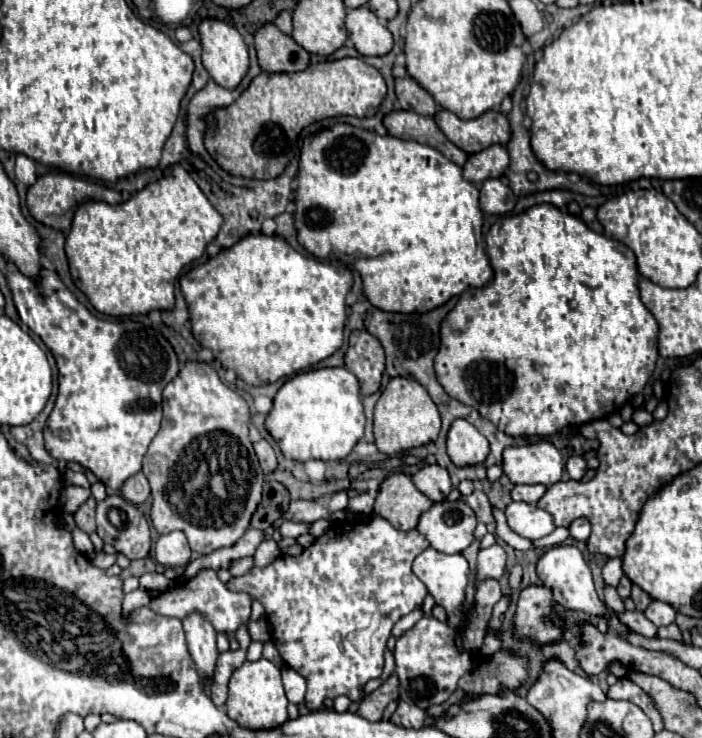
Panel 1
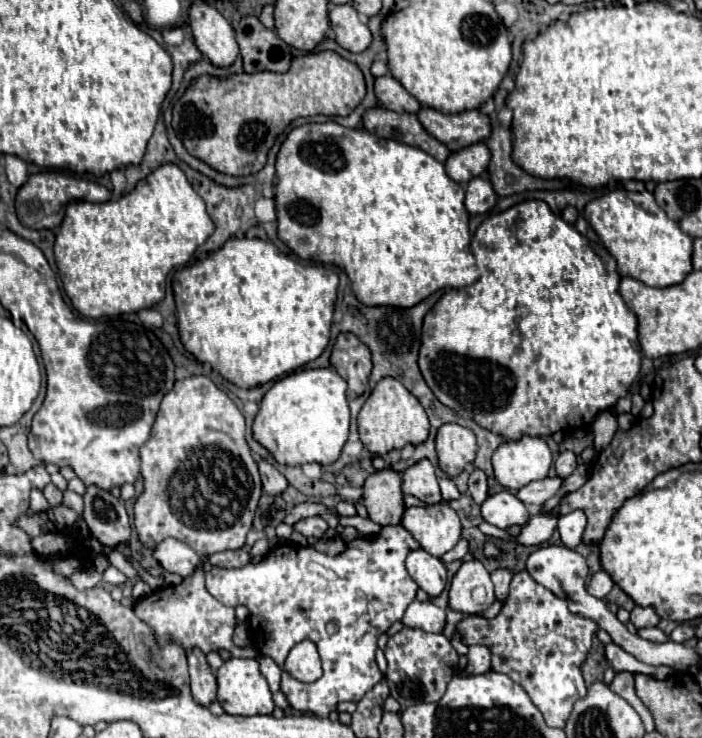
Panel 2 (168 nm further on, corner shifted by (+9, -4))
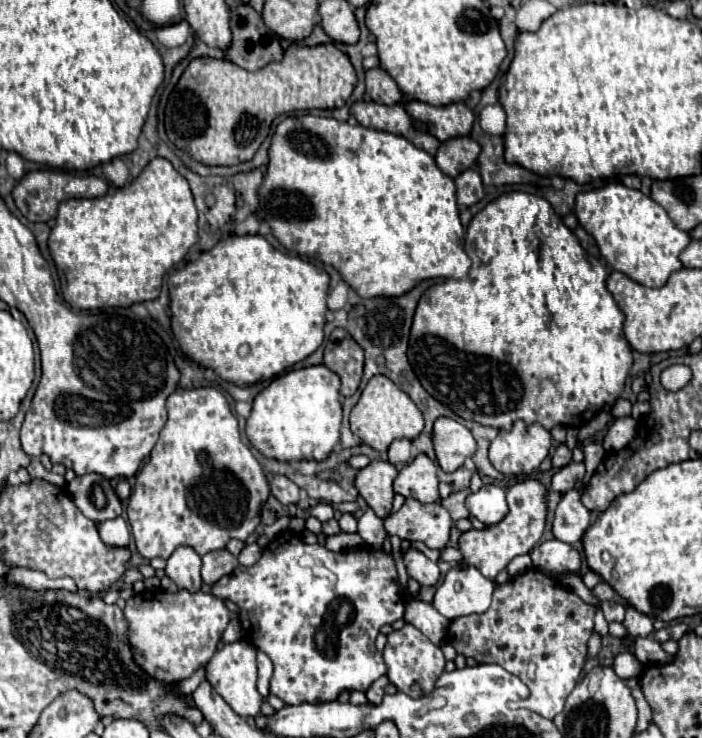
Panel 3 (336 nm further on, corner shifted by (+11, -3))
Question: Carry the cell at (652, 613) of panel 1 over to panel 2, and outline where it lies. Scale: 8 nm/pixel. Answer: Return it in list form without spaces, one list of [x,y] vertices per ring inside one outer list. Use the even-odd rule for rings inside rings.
[[[635,606],[635,608],[631,610],[631,622],[635,624],[635,628],[651,628],[651,626],[657,626],[659,616],[655,614],[653,608]]]

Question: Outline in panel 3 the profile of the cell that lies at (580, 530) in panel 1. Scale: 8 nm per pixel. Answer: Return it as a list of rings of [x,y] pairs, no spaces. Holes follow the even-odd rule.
[[[569,489],[567,493],[563,493],[561,503],[555,509],[553,535],[555,535],[555,539],[569,543],[569,545],[581,541],[583,533],[591,525],[591,513],[579,501],[581,493],[583,493],[583,489],[579,489],[579,491]]]

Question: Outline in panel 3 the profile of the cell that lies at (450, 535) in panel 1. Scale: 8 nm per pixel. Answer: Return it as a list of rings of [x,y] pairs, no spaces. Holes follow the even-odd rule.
[[[407,499],[405,505],[385,519],[383,525],[389,535],[421,541],[429,549],[443,549],[449,543],[453,519],[441,501],[423,505],[415,499]]]

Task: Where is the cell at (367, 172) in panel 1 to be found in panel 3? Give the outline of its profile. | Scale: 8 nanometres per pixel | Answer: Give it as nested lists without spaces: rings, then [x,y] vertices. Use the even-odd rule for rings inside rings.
[[[301,115],[301,117],[283,119],[275,129],[271,149],[269,149],[267,173],[259,187],[259,213],[257,215],[271,225],[275,239],[281,241],[281,245],[287,247],[289,251],[295,251],[295,253],[307,255],[307,257],[311,257],[311,253],[315,253],[323,263],[333,265],[341,273],[343,281],[351,289],[355,289],[355,293],[359,297],[401,297],[409,289],[413,289],[413,285],[419,285],[425,279],[439,279],[439,277],[461,279],[461,277],[465,277],[465,273],[469,273],[471,261],[469,261],[469,255],[465,253],[465,231],[463,231],[463,225],[459,219],[455,193],[457,193],[455,181],[449,175],[441,173],[441,169],[437,169],[437,163],[429,153],[411,145],[405,137],[367,129],[361,125],[341,123],[331,117],[315,117],[315,115],[303,117]]]

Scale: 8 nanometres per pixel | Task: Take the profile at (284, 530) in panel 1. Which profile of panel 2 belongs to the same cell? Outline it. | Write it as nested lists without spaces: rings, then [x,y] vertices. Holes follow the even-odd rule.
[[[313,516],[313,518],[303,518],[299,520],[295,526],[295,530],[299,530],[301,534],[305,534],[307,538],[313,536],[313,538],[321,538],[325,532],[327,532],[327,522],[321,518],[321,516]]]

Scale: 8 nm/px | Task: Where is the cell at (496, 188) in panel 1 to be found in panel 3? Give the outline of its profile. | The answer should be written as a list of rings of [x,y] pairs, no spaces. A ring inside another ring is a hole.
[[[467,169],[463,171],[457,179],[455,179],[455,185],[457,185],[457,203],[459,205],[475,205],[483,199],[483,183],[481,183],[481,175],[473,169]]]

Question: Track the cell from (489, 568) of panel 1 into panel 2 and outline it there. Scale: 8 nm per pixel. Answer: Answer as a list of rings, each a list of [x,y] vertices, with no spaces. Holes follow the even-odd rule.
[[[479,560],[463,562],[451,580],[449,608],[463,614],[479,614],[495,602],[493,582]]]

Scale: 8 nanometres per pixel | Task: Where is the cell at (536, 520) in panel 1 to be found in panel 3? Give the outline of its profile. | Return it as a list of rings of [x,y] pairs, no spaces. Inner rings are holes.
[[[483,485],[477,493],[471,493],[467,497],[467,507],[471,515],[485,525],[495,525],[509,513],[505,491],[497,485]]]

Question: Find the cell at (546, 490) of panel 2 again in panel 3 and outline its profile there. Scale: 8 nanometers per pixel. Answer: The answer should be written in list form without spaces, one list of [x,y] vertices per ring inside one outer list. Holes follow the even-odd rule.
[[[569,463],[567,467],[559,469],[553,479],[551,479],[551,485],[549,485],[549,491],[555,491],[555,493],[565,493],[569,489],[573,489],[573,485],[583,477],[585,473],[585,465],[583,463]]]

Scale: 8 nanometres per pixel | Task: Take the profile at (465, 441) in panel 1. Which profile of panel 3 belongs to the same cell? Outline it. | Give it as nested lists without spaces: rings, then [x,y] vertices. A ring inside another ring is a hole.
[[[439,417],[433,427],[433,447],[439,467],[451,473],[463,465],[467,457],[475,453],[475,439],[471,431],[449,417]]]

